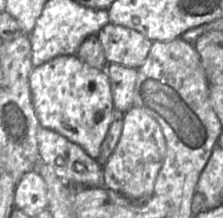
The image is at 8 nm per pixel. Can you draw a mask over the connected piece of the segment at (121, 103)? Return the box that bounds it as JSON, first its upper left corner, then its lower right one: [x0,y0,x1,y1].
[106,63,138,113]

